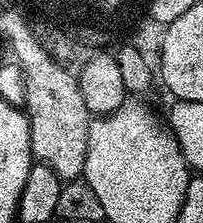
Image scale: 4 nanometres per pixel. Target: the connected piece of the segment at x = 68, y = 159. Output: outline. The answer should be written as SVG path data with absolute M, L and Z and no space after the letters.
M34 63L34 79L30 79L30 104L24 107L30 123L30 153L37 162L48 165L63 181L79 178L84 169L88 129L92 114L84 105L77 78L70 77L65 66Z

